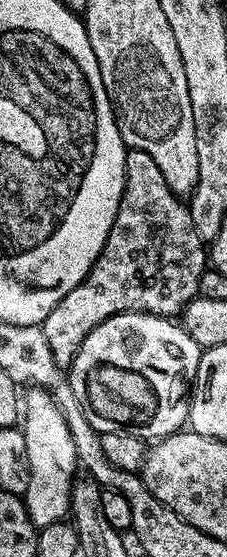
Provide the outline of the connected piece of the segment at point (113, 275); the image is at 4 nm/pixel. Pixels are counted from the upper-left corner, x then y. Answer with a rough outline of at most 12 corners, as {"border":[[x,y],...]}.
{"border":[[147,151],[103,251],[40,326],[68,371],[99,323],[176,318],[207,245]]}

